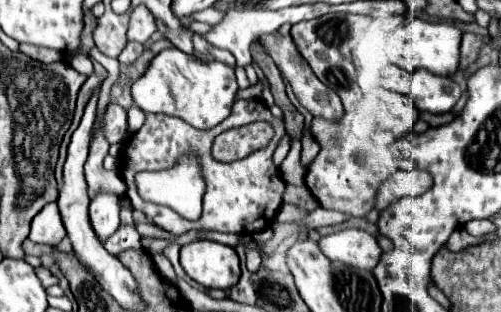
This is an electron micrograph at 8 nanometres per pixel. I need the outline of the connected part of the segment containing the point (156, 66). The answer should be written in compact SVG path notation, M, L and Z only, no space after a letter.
M177 47L163 49L149 63L145 75L139 77L131 87L135 105L145 113L165 113L171 117L179 117L191 123L195 129L211 129L227 119L237 99L237 91L239 85L233 67L219 61L203 63L193 55L179 51Z

